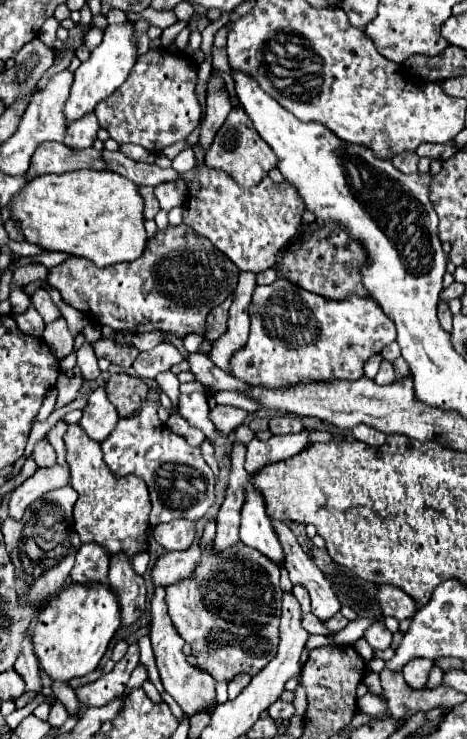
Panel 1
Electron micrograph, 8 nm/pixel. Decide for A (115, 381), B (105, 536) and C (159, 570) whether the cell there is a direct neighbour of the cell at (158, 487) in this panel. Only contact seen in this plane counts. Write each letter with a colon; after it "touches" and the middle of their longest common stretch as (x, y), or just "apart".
A: touches (132, 413)
B: touches (127, 474)
C: apart

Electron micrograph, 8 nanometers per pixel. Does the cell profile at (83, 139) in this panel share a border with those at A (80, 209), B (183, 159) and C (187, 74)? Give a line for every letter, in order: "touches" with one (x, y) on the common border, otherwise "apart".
A: apart
B: apart
C: touches (96, 118)

